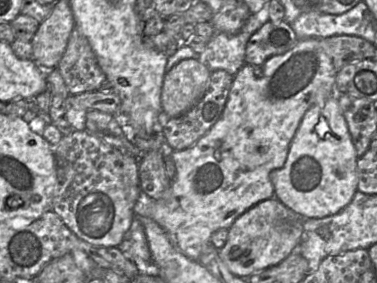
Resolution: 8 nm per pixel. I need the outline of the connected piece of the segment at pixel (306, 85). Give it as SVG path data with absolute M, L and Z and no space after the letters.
M319 38L299 40L289 51L268 58L261 65L245 63L233 78L227 102L220 118L193 145L173 151L171 159L176 174L166 195L153 199L141 193L134 206L134 219L123 241L117 246L124 256L133 261L139 258L152 262L151 253L139 217L149 217L167 233L176 249L192 260L198 261L203 247L210 243L212 234L220 228L229 229L245 211L274 196L270 172L284 166L291 141L304 114L314 105L323 104L336 95L337 70L323 51Z

